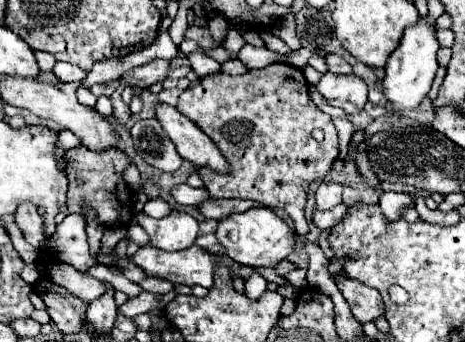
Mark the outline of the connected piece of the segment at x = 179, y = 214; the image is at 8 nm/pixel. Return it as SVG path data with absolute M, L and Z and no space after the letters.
M173 211L163 219L153 219L145 213L139 213L137 223L147 231L149 243L163 251L179 251L187 249L195 243L199 233L199 223L193 215L183 211Z

